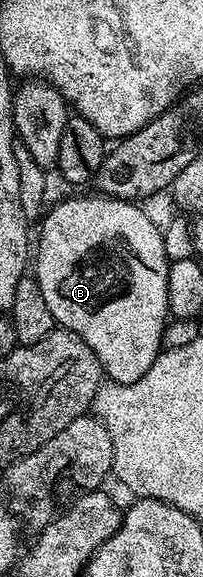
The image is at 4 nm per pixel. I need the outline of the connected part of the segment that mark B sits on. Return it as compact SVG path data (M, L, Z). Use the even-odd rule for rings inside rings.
M95 195L96 197L68 197L60 201L56 206L49 208L43 214L39 222L40 242L34 245L34 276L38 287L42 287L42 299L46 299L46 307L50 307L50 315L53 322L61 329L68 329L74 335L78 335L94 351L98 363L104 368L104 375L108 381L116 381L120 385L134 383L150 371L154 359L162 351L164 339L164 326L170 320L168 312L168 267L169 259L163 249L163 232L161 226L156 226L142 210L139 204L130 201L121 201L113 196Z

